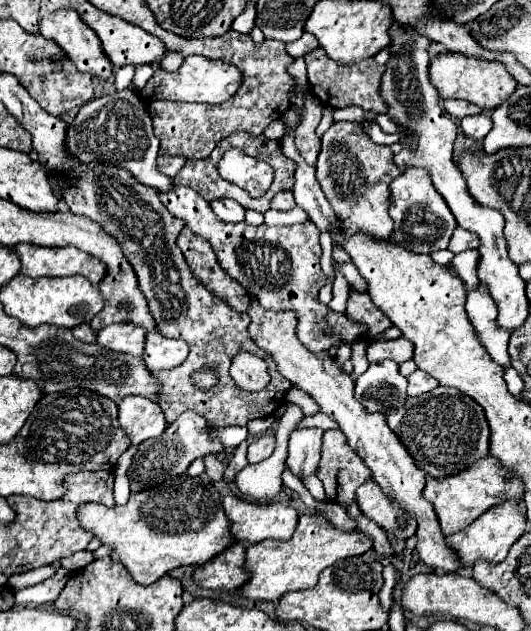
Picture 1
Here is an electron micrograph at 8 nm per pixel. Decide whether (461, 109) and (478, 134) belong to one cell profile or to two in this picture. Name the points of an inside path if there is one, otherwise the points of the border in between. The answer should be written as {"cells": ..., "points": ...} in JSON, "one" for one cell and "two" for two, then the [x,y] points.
{"cells":"two","points":[[461,120],[463,118],[466,118],[467,116],[480,114],[482,111]]}

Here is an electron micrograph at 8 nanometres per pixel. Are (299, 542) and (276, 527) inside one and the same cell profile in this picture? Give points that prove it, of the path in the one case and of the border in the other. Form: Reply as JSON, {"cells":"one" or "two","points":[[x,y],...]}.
{"cells":"two","points":[[247,544],[267,541],[268,539],[273,539],[276,541],[288,540],[295,533],[295,528],[297,527],[298,519],[301,513]]}

